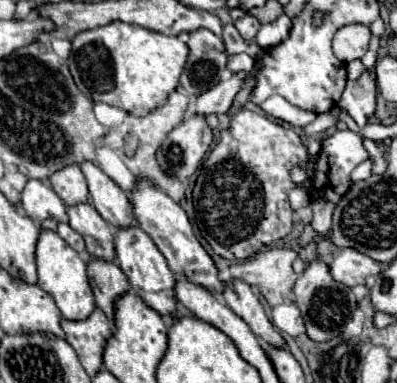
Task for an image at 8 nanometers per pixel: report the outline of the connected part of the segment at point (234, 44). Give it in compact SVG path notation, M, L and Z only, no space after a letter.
M226 24L226 26L224 26L222 40L224 40L224 44L226 44L228 56L238 54L238 52L246 52L246 46L248 46L248 44L242 40L242 36L240 36L240 32L234 28L234 24Z

